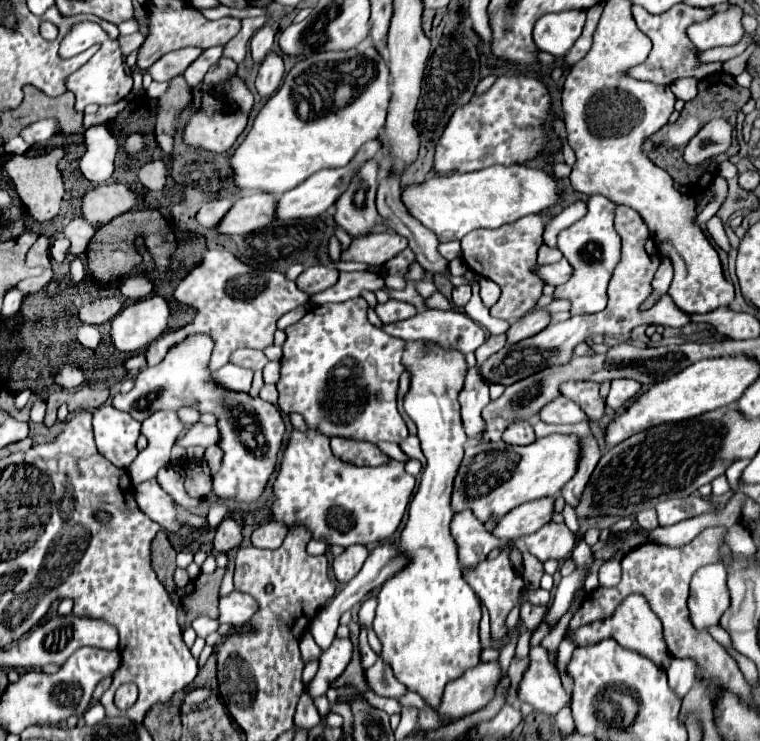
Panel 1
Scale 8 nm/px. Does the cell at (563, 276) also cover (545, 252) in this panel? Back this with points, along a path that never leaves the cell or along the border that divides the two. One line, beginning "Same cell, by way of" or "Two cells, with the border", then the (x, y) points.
Two cells, with the border (535, 268), (542, 267), (548, 264), (555, 264), (556, 262), (559, 262), (563, 257)

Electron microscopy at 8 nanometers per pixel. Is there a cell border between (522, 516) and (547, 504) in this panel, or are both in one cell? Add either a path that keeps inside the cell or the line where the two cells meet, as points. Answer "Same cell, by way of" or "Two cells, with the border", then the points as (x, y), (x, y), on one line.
Same cell, by way of (533, 508)

